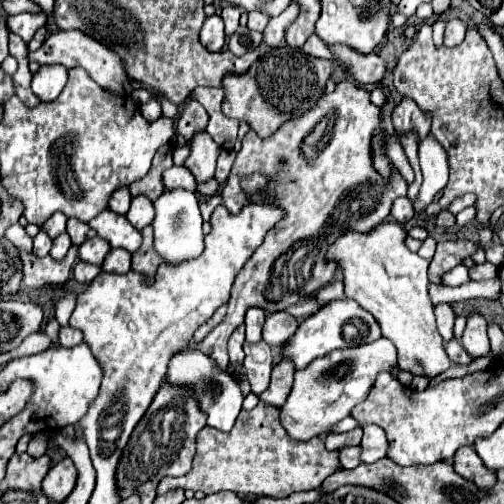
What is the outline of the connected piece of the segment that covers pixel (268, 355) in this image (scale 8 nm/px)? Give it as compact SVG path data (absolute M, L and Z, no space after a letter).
M264 341L260 343L246 343L244 345L244 373L248 375L248 381L252 385L252 391L256 395L264 393L270 383L270 371L272 371L272 347L266 345Z

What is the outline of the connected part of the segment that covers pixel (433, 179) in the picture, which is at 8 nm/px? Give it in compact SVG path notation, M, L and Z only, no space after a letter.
M428 135L422 143L420 143L420 167L422 167L422 175L424 175L424 183L420 187L418 197L414 199L414 211L416 217L432 203L434 195L438 191L442 191L448 183L448 161L446 161L446 153L444 149L432 139L432 135Z

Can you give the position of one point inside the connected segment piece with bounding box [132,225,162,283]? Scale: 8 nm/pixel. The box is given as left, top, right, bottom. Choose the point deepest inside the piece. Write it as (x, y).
(145, 261)

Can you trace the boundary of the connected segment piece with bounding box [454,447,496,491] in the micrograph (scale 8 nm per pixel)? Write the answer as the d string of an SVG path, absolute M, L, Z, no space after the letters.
M474 447L458 449L458 453L454 455L454 469L458 475L472 481L476 487L484 491L490 491L496 485L496 475L482 465L482 459L478 457Z

